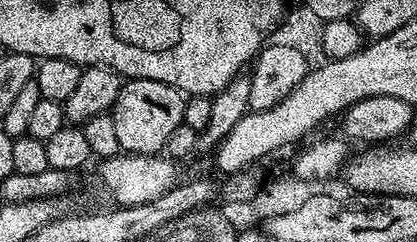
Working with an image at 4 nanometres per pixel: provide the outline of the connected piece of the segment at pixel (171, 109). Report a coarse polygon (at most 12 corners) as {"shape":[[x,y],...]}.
{"shape":[[125,80],[111,115],[122,153],[165,152],[186,97]]}

